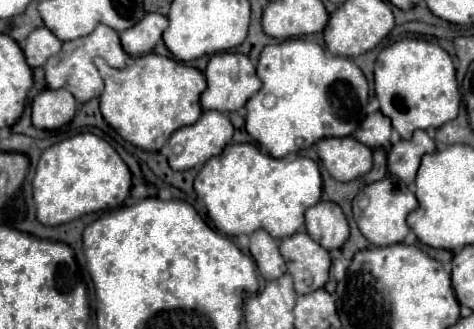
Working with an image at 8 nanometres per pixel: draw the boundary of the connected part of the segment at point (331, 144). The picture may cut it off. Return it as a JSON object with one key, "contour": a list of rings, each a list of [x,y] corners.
{"contour":[[[352,136],[324,138],[316,144],[316,152],[330,176],[340,182],[360,178],[372,168],[372,150]]]}

